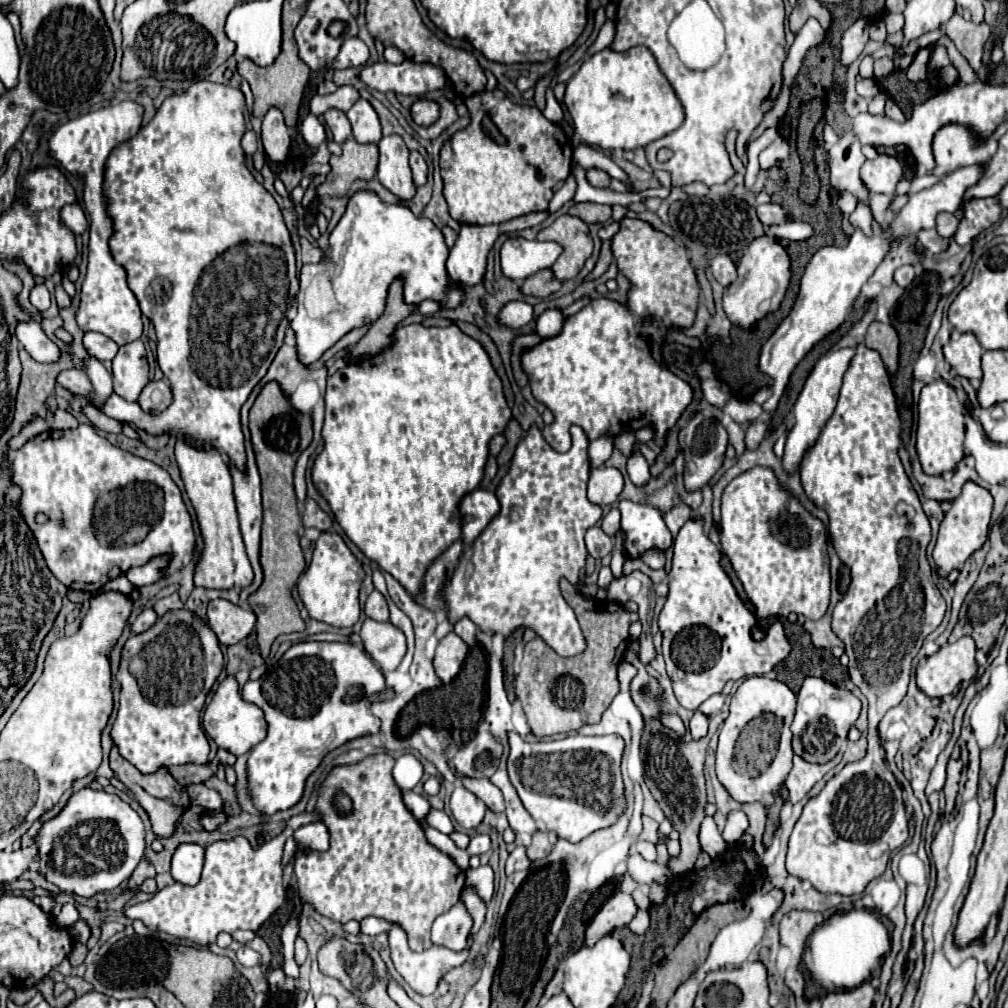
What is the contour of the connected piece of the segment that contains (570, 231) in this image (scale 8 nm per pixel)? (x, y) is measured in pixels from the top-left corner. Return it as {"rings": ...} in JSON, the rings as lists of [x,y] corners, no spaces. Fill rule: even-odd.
{"rings":[[[569,214],[559,216],[551,226],[541,230],[537,234],[537,240],[553,240],[563,246],[561,256],[551,266],[553,274],[561,282],[575,278],[593,252],[593,240],[589,238],[587,224]]]}

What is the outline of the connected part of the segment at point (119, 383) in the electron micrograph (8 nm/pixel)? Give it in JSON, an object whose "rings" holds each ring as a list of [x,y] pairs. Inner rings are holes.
{"rings":[[[141,340],[125,344],[113,358],[113,388],[127,402],[135,402],[149,382],[149,366]]]}

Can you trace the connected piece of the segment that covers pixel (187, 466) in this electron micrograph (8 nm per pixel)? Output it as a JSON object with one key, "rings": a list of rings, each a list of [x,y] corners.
{"rings":[[[177,436],[175,456],[205,540],[201,560],[195,566],[195,586],[243,588],[251,584],[253,570],[249,566],[241,532],[239,532],[235,500],[233,500],[233,484],[231,484],[227,462],[223,460],[221,452],[205,452],[205,448],[197,448],[197,444],[189,444],[189,440],[181,440],[181,436]]]}

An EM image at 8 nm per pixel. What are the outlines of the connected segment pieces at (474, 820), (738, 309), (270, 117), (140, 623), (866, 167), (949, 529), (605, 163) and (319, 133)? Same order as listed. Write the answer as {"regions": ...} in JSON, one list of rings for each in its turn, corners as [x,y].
{"regions":[[[[461,784],[453,790],[449,806],[451,806],[451,812],[453,812],[455,820],[467,830],[477,828],[483,820],[485,810],[487,810],[487,806],[477,796],[473,796],[473,792],[469,792]]],[[[763,234],[743,250],[741,260],[737,262],[737,274],[737,280],[729,284],[723,292],[723,310],[731,324],[737,324],[739,328],[749,328],[779,308],[791,280],[789,256],[773,236]]],[[[271,108],[265,118],[263,118],[263,128],[261,128],[261,142],[265,148],[265,154],[271,162],[283,162],[289,154],[289,132],[283,122],[283,114],[277,108]]],[[[147,608],[139,614],[139,618],[133,622],[133,632],[139,634],[139,632],[145,632],[149,630],[153,624],[157,622],[157,612],[153,608]]],[[[881,154],[875,160],[867,160],[861,166],[861,180],[871,192],[881,192],[881,194],[895,194],[895,186],[901,180],[903,170],[897,158]]],[[[967,482],[963,486],[963,492],[959,494],[957,500],[953,500],[951,510],[945,514],[945,518],[939,526],[937,544],[933,550],[933,560],[941,570],[951,572],[951,570],[961,568],[961,564],[985,544],[987,534],[989,534],[991,508],[993,508],[993,498],[991,498],[989,490],[977,486],[975,482]]],[[[585,144],[575,146],[575,162],[577,162],[581,168],[585,168],[585,170],[589,170],[589,168],[605,170],[611,178],[617,178],[617,180],[629,184],[627,174],[625,174],[611,158],[607,158],[607,156],[605,156],[601,150],[597,150],[597,148],[591,148],[591,146],[585,146]]],[[[309,114],[303,122],[301,122],[301,134],[305,138],[307,144],[311,146],[319,146],[325,140],[325,128],[319,122],[319,118],[315,114]]]]}

